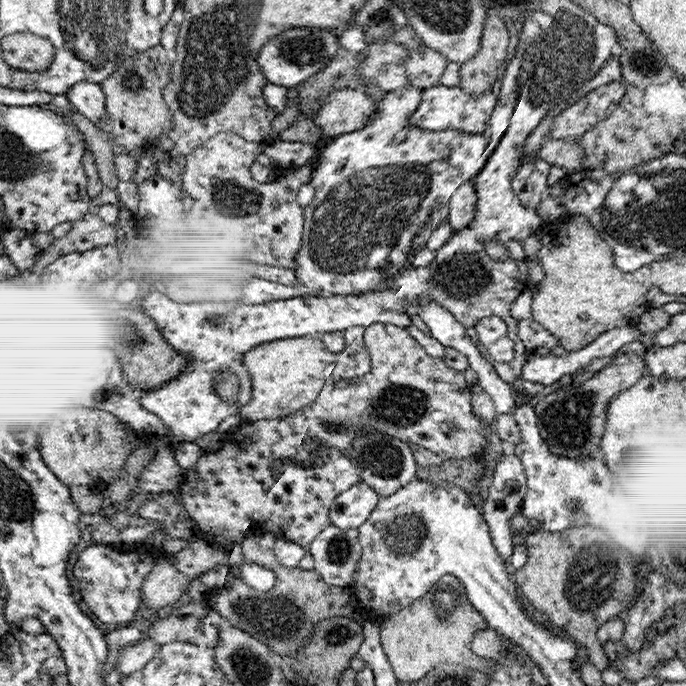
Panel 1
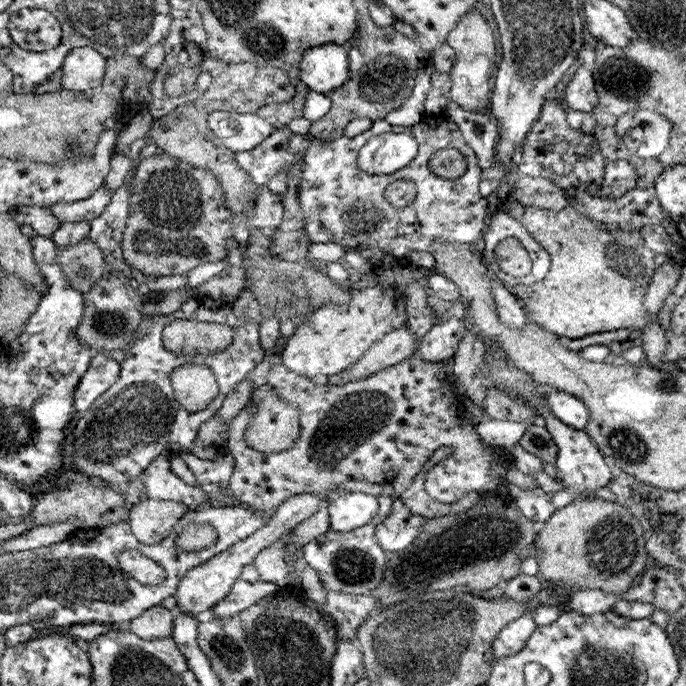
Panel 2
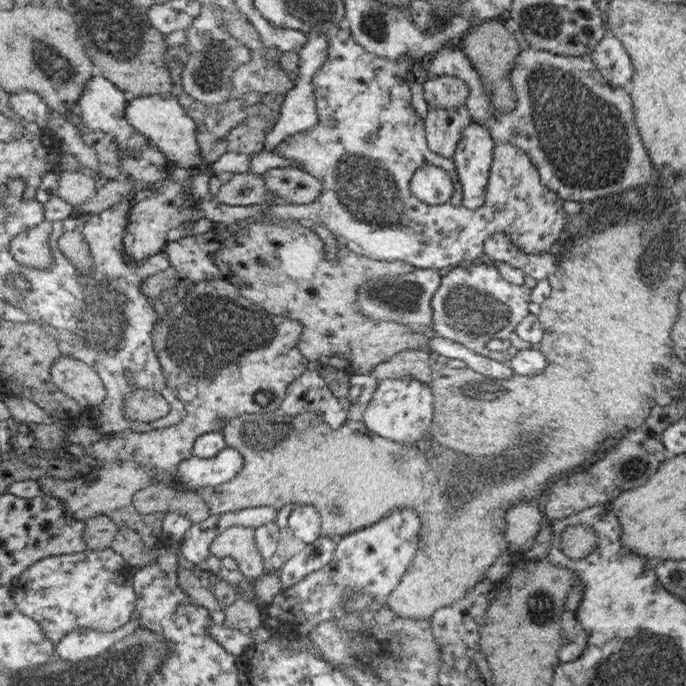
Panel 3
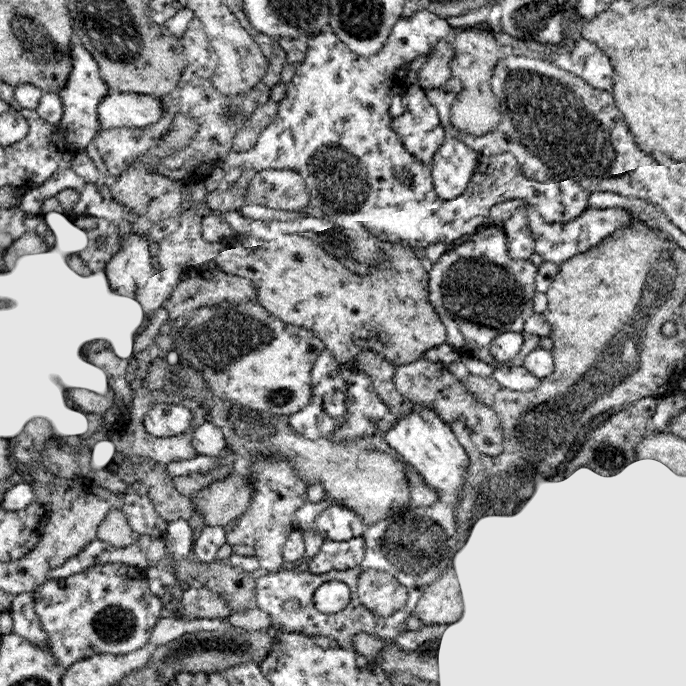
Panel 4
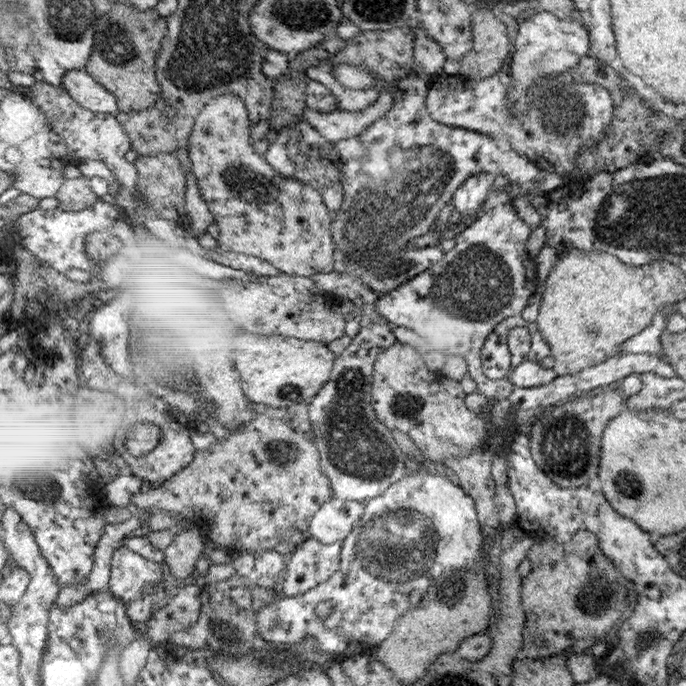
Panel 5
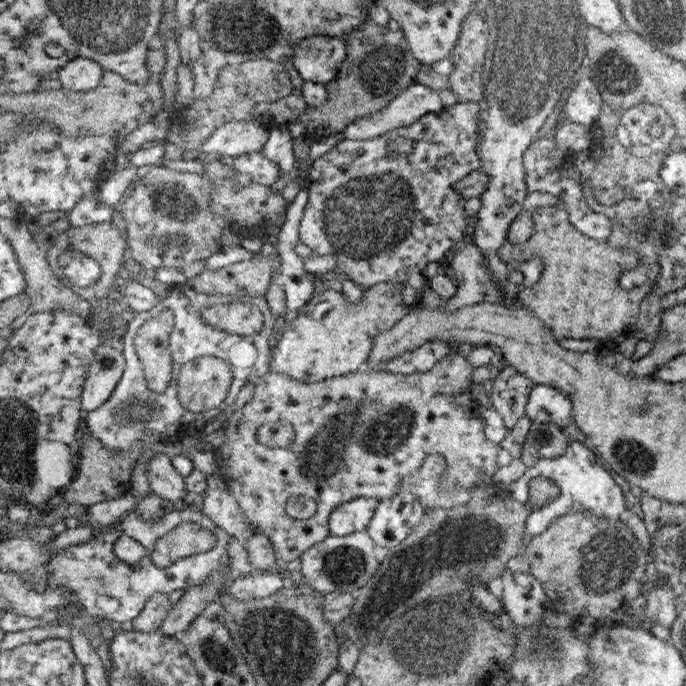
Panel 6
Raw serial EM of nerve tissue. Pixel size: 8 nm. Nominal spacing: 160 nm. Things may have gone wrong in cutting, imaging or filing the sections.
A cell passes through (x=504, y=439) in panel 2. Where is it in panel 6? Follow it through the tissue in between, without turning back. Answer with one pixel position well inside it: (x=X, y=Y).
(x=546, y=405)

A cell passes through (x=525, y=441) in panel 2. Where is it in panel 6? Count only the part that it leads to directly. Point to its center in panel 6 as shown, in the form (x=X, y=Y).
(x=550, y=441)

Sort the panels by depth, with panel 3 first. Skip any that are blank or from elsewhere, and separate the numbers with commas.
3, 4, 5, 1, 6, 2

